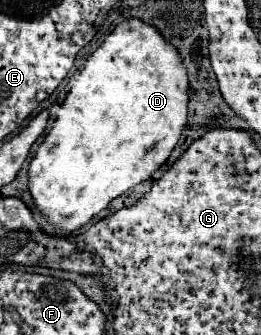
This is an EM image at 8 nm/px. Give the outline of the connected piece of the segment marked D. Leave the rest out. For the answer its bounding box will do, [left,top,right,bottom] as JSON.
[29,18,189,232]

